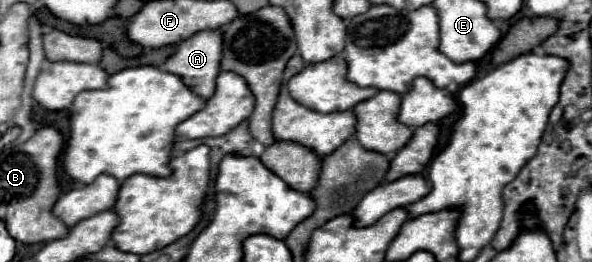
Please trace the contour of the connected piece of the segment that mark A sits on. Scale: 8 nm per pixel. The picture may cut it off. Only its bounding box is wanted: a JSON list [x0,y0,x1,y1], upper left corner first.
[163,31,221,99]

